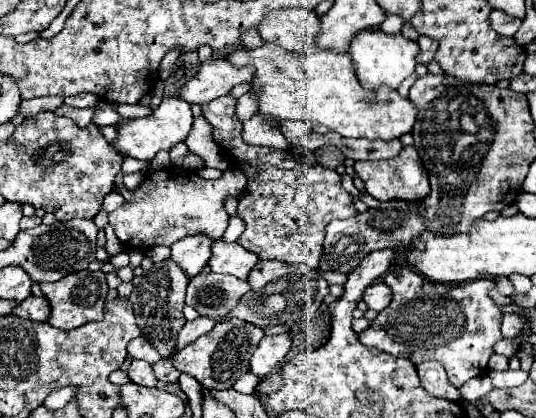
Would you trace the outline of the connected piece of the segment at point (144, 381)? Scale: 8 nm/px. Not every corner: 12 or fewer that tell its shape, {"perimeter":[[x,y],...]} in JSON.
{"perimeter":[[133,361],[129,379],[143,387],[157,385],[151,363]]}

